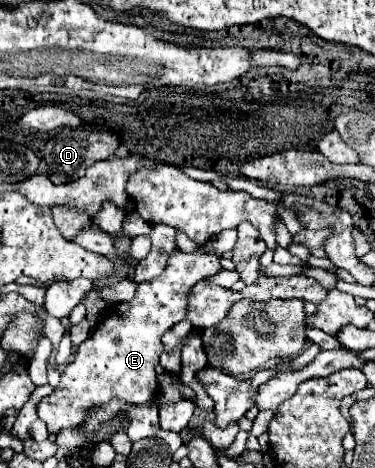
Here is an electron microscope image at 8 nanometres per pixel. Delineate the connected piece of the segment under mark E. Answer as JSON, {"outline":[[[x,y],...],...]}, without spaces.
{"outline":[[[203,246],[195,252],[175,250],[169,256],[163,274],[141,282],[131,302],[109,306],[95,332],[79,344],[73,364],[61,372],[59,388],[37,404],[37,414],[47,424],[47,430],[57,434],[63,428],[73,428],[85,420],[87,408],[101,406],[115,396],[133,404],[151,402],[159,394],[155,364],[163,352],[161,338],[173,324],[185,318],[185,298],[191,286],[221,270],[219,260],[221,256],[209,254]]]}

